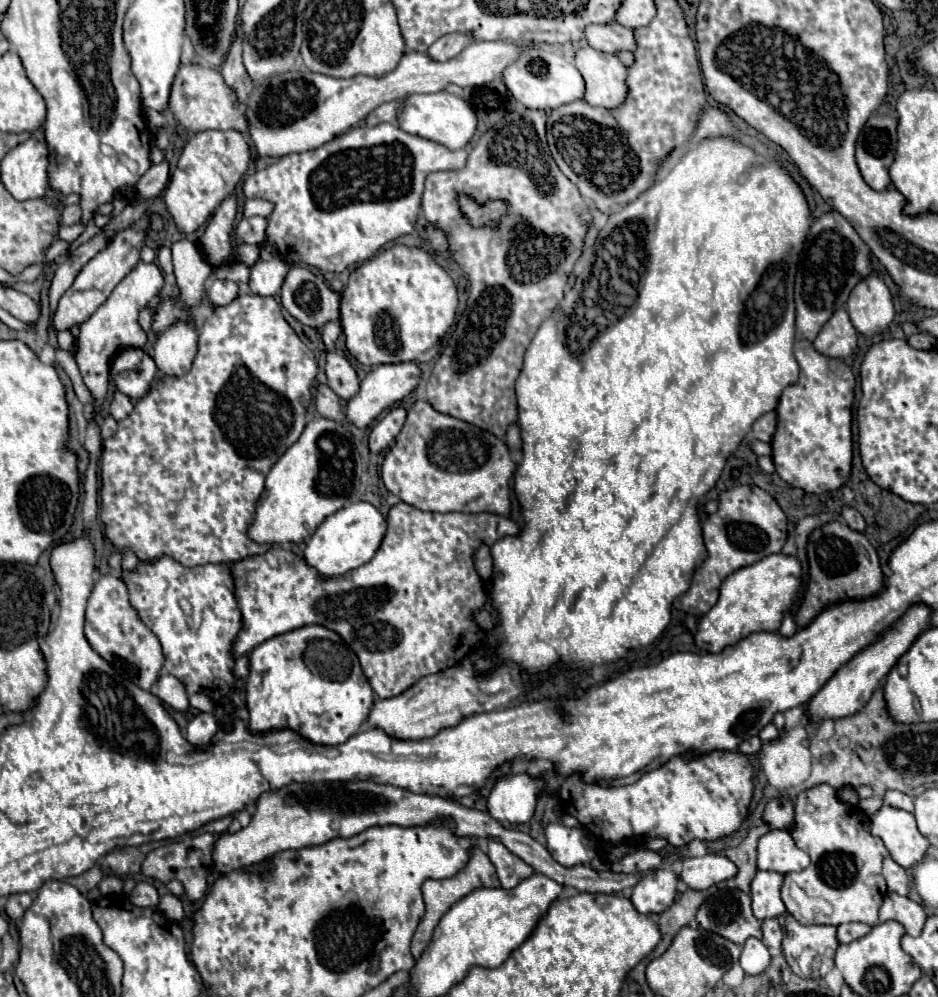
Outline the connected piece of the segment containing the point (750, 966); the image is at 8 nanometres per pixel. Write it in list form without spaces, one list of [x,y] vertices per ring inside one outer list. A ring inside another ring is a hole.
[[[748,938],[740,956],[740,966],[744,968],[744,972],[752,976],[760,974],[768,968],[768,964],[770,964],[770,954],[764,942],[758,938]]]

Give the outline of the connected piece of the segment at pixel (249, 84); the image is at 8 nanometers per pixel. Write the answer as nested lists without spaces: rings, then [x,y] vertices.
[[[240,36],[234,40],[230,52],[228,52],[228,58],[222,66],[222,76],[224,76],[224,82],[238,94],[238,100],[244,102],[244,98],[252,92],[254,88],[254,82],[250,80],[244,64],[242,64],[242,48],[240,48]]]

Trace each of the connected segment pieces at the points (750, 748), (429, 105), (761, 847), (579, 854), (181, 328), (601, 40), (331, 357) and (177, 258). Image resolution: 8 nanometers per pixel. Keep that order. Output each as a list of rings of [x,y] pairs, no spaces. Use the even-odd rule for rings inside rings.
[[[752,736],[750,740],[746,740],[746,742],[742,742],[742,744],[738,746],[738,750],[740,750],[742,754],[750,754],[750,756],[756,756],[756,754],[760,752],[760,748],[762,748],[762,740],[760,740],[758,736]]]
[[[442,90],[436,94],[410,94],[398,116],[398,126],[408,134],[438,142],[448,150],[464,150],[476,134],[478,120],[474,110],[460,96]]]
[[[770,830],[758,842],[758,868],[788,874],[810,864],[810,856],[800,850],[788,830]]]
[[[558,822],[548,824],[544,830],[546,836],[546,848],[552,854],[552,858],[566,866],[578,866],[578,864],[590,864],[596,856],[598,840],[594,836],[588,836],[588,832],[580,828],[566,828]]]
[[[184,322],[162,332],[154,344],[154,362],[158,370],[166,376],[184,376],[188,368],[192,368],[196,342],[196,330]]]
[[[616,22],[606,26],[588,26],[586,28],[586,40],[594,50],[606,52],[606,54],[618,54],[622,50],[636,52],[636,38],[630,28],[624,28]]]
[[[334,350],[326,354],[326,378],[328,386],[342,398],[348,400],[358,392],[358,376],[350,362]]]
[[[180,240],[172,244],[174,274],[180,288],[180,298],[186,306],[200,304],[204,296],[204,282],[212,274],[212,266],[204,260],[196,242]]]

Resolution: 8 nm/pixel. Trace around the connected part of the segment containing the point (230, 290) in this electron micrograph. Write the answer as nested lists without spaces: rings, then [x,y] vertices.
[[[212,280],[206,292],[214,306],[228,306],[238,296],[238,284],[232,280]]]

